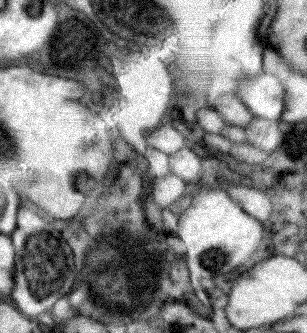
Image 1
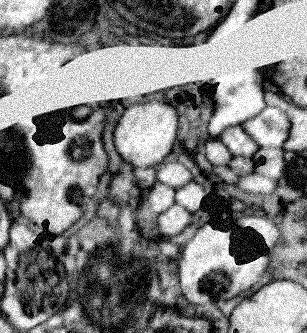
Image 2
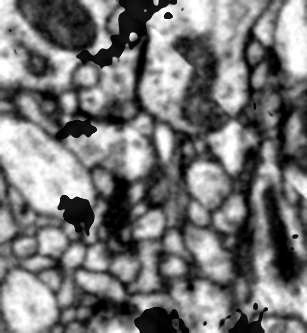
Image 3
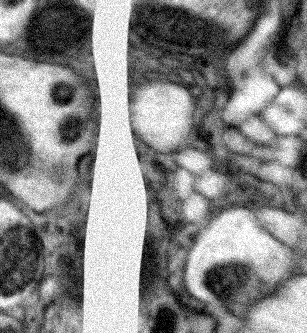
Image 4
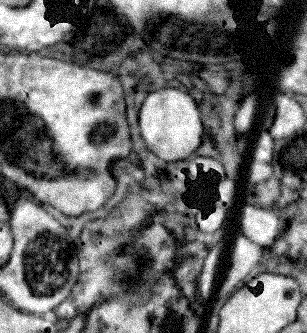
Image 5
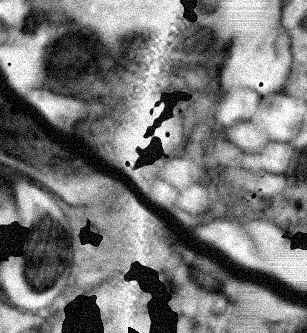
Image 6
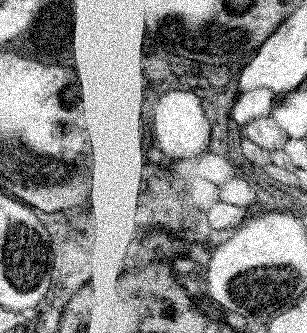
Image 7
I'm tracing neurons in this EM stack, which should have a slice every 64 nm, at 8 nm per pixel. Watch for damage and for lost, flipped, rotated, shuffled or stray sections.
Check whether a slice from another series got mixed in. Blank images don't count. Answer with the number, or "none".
3

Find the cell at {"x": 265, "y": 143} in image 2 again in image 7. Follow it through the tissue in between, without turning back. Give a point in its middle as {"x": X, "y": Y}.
{"x": 300, "y": 113}

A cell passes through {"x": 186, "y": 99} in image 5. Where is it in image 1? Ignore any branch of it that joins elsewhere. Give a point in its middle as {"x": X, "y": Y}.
{"x": 138, "y": 91}

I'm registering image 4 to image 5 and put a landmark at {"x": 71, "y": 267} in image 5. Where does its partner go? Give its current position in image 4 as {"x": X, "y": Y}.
{"x": 38, "y": 264}

